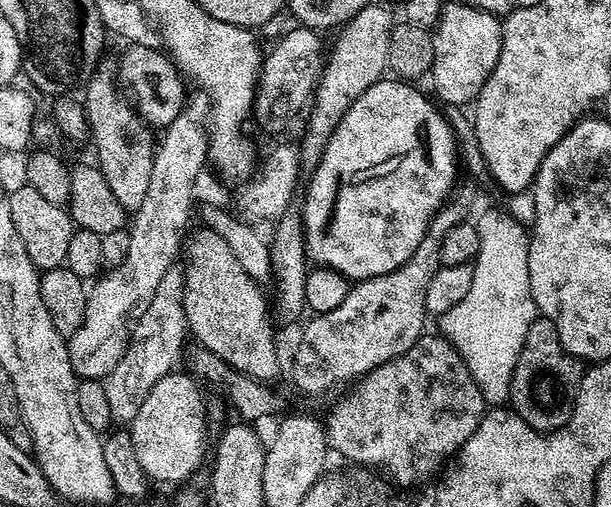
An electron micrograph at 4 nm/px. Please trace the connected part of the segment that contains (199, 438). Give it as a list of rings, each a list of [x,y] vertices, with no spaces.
[[[172,372],[165,375],[161,380],[157,380],[157,384],[153,384],[153,388],[149,391],[149,397],[144,400],[141,404],[141,408],[137,412],[135,419],[129,423],[129,429],[133,438],[134,451],[137,452],[138,463],[141,464],[141,468],[144,469],[148,478],[152,483],[157,484],[157,482],[183,482],[186,478],[191,477],[193,474],[197,473],[199,470],[199,465],[203,462],[203,457],[208,457],[209,454],[209,442],[207,446],[207,406],[203,403],[203,394],[199,389],[201,389],[200,383],[196,381],[190,373],[182,372]]]

